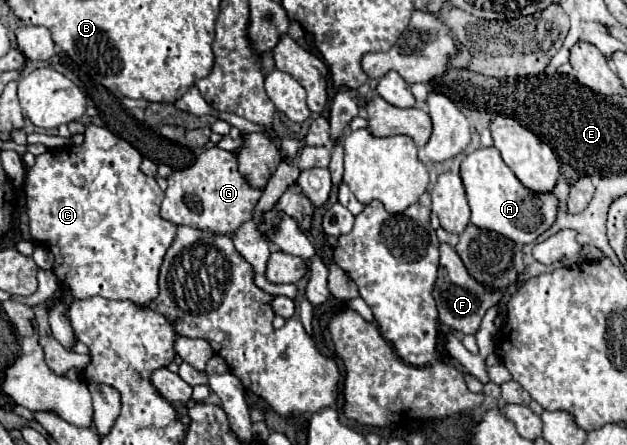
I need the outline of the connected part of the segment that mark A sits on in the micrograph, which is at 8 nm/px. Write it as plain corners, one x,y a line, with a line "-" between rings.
481,147
461,163
461,179
471,207
471,223
479,229
503,233
545,233
557,219
559,199
553,193
533,193
503,163
495,147

